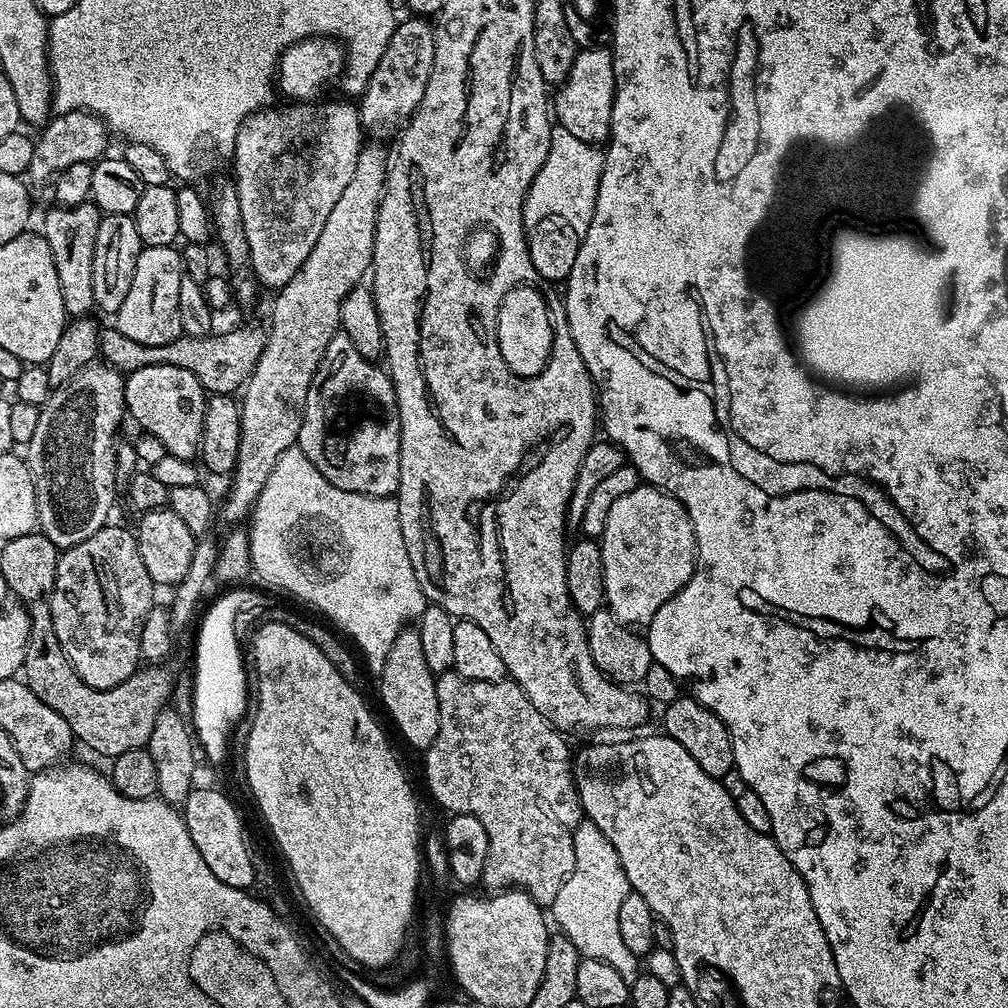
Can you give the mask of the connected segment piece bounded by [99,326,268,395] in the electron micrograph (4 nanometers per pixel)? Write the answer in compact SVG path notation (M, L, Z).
M114 326L101 331L100 351L103 361L127 374L145 366L168 365L189 370L198 378L200 385L211 395L233 395L237 393L252 375L265 349L267 331L258 326L242 326L238 330L228 330L206 336L181 335L162 346L145 346L122 334Z

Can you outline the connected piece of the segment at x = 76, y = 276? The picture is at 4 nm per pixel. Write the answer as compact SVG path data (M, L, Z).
M85 202L73 208L52 206L44 216L42 235L54 254L54 266L58 270L58 282L62 286L64 311L69 317L87 316L96 308L94 302L94 242L98 238L98 226L102 213L95 204Z

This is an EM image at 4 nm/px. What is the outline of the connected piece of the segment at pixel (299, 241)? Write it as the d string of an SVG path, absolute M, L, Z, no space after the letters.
M355 103L328 104L315 112L312 106L292 106L281 112L261 110L252 112L244 121L236 135L236 178L234 184L239 189L242 225L249 243L250 268L261 285L279 290L298 274L302 262L310 258L310 250L318 242L326 226L334 202L346 190L354 170L358 166L358 154L366 143L366 133L360 124L360 110Z

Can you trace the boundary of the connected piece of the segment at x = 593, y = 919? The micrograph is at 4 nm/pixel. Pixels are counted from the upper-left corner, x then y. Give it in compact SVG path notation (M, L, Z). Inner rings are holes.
M581 819L574 834L574 870L566 878L562 890L558 890L558 898L554 898L550 905L550 916L554 924L556 919L562 935L574 942L583 959L614 966L630 986L634 978L640 976L642 964L626 947L626 942L622 942L622 933L618 930L618 909L629 891L626 870L622 870L622 862L618 862L618 854L614 846L610 846L606 834L602 834L591 820Z

